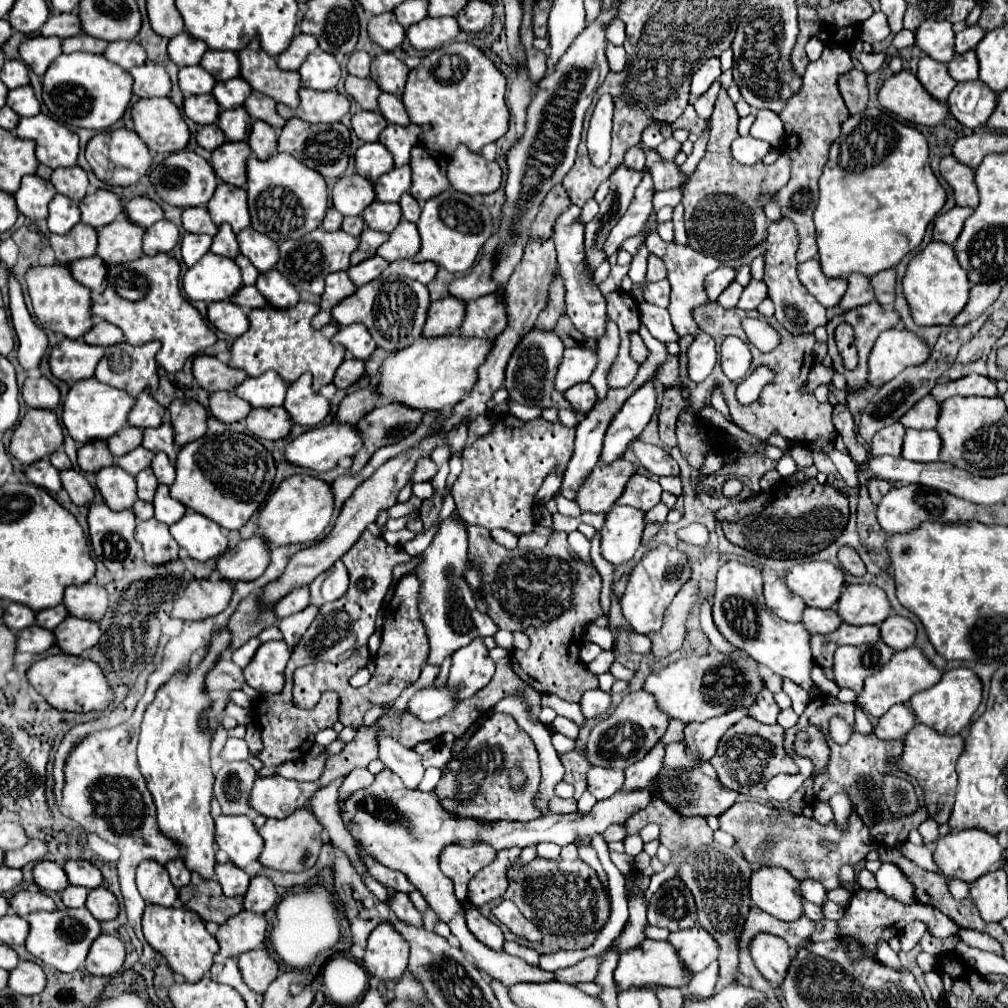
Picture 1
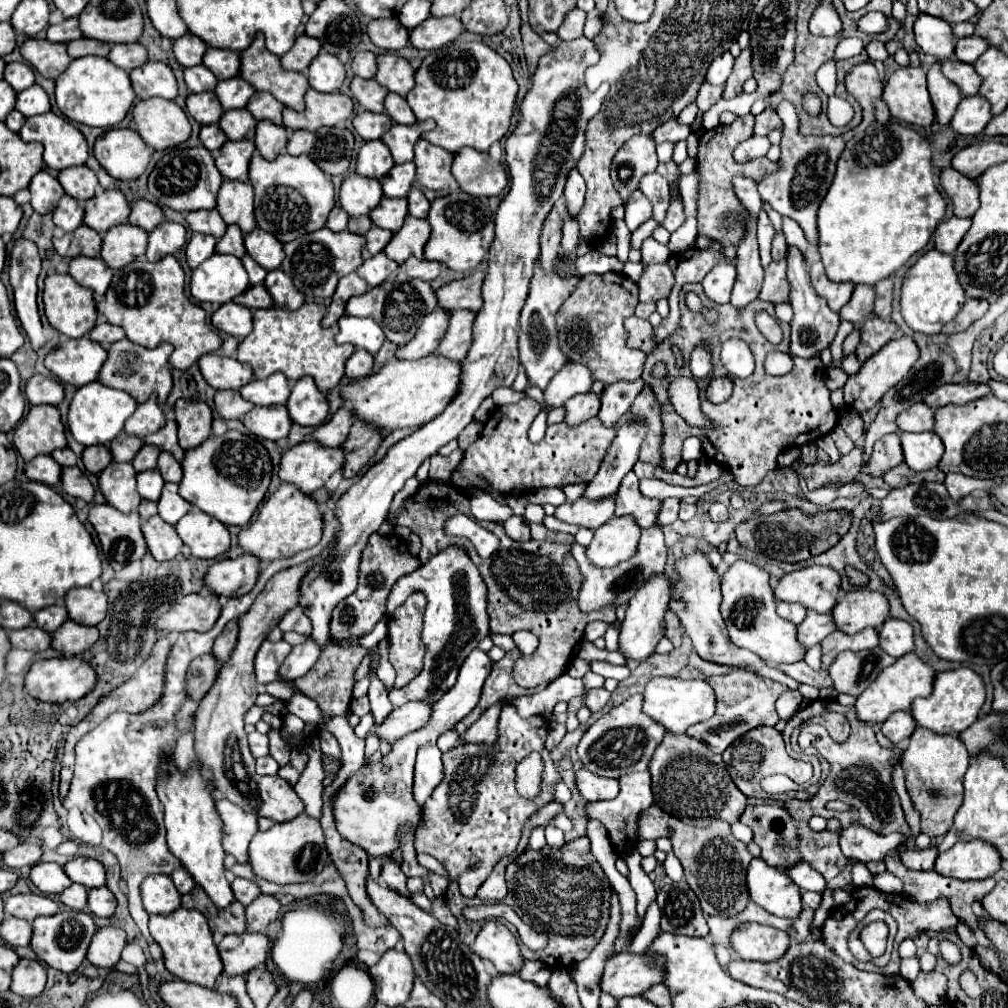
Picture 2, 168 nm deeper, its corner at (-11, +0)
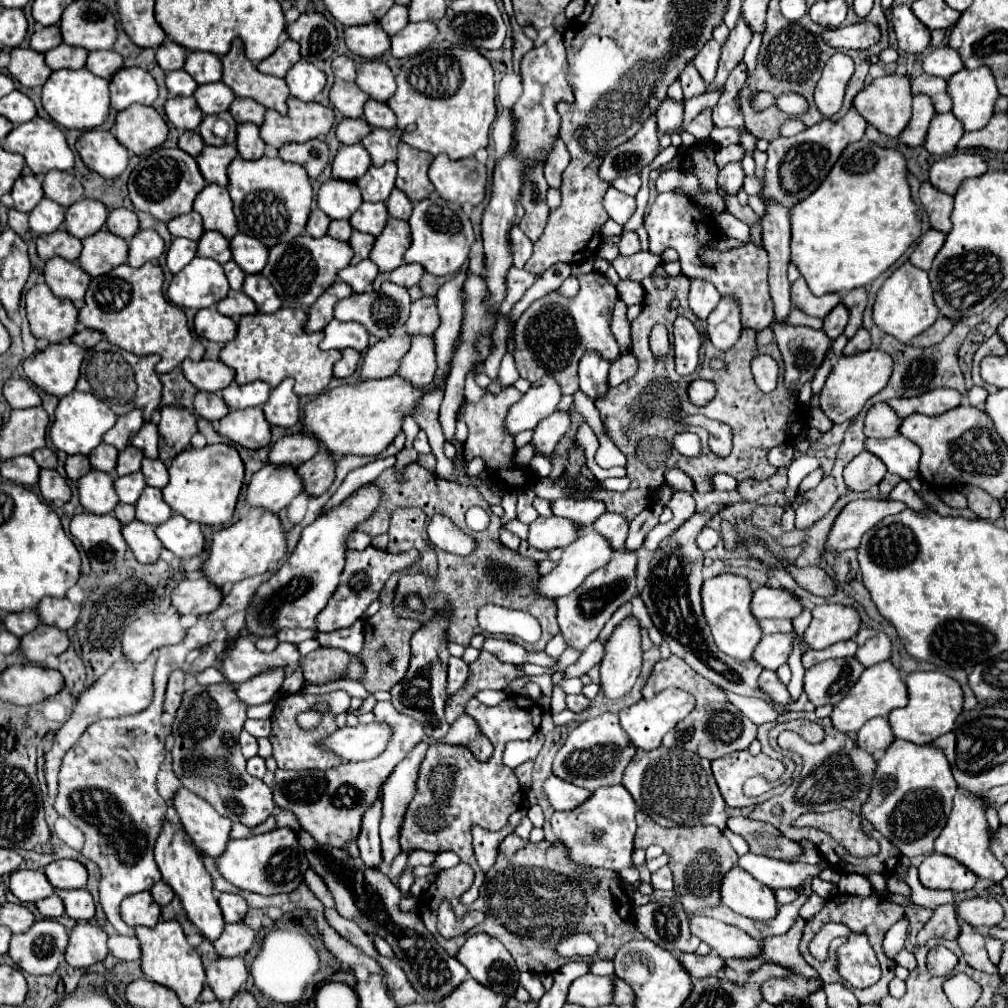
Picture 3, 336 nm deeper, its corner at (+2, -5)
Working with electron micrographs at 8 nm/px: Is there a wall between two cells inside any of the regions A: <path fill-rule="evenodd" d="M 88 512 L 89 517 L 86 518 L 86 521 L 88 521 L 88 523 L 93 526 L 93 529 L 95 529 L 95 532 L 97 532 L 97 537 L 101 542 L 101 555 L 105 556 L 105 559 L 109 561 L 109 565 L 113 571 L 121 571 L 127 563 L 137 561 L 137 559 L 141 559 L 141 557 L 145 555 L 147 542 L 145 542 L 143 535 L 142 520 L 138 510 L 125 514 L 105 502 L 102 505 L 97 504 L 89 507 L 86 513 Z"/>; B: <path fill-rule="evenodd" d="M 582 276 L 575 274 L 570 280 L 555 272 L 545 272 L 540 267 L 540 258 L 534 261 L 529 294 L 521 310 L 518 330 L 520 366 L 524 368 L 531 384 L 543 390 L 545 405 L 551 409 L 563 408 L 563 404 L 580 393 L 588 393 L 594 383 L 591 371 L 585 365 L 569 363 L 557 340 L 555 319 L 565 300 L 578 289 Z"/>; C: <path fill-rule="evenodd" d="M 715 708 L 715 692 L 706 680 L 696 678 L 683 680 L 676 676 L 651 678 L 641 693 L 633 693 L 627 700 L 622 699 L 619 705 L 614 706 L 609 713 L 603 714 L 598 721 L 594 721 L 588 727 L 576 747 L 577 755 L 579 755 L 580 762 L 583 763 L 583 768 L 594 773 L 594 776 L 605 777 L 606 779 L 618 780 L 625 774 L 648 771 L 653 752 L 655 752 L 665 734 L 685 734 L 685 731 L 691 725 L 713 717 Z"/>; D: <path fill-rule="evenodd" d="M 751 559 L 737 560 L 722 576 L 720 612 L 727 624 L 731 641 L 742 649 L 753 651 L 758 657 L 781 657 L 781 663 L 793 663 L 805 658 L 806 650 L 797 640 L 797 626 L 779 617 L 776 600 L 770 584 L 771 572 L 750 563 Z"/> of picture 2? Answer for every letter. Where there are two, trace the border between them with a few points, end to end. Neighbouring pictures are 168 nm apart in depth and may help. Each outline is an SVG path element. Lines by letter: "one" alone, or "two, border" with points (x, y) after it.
A: one
B: two, border (566, 361), (548, 381), (544, 390)
C: two, border (641, 693), (641, 709), (656, 720), (666, 733)
D: one

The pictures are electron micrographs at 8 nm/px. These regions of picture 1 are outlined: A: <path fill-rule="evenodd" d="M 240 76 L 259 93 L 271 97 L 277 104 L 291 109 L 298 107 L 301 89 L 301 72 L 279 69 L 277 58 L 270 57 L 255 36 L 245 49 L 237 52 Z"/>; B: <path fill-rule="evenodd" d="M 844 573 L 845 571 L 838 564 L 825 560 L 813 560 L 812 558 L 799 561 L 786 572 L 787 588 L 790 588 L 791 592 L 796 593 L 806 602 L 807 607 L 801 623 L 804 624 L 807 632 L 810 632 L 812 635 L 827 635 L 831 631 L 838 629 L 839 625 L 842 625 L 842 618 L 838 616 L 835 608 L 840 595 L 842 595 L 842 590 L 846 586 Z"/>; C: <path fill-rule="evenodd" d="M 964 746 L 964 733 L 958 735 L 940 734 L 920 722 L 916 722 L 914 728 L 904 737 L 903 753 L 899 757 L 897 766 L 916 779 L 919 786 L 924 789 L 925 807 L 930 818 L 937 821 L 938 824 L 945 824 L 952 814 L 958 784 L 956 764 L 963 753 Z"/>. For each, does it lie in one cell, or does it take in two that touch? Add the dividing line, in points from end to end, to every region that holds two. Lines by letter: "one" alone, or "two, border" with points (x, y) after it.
A: one
B: two, border (807, 606), (821, 608), (834, 608)
C: one

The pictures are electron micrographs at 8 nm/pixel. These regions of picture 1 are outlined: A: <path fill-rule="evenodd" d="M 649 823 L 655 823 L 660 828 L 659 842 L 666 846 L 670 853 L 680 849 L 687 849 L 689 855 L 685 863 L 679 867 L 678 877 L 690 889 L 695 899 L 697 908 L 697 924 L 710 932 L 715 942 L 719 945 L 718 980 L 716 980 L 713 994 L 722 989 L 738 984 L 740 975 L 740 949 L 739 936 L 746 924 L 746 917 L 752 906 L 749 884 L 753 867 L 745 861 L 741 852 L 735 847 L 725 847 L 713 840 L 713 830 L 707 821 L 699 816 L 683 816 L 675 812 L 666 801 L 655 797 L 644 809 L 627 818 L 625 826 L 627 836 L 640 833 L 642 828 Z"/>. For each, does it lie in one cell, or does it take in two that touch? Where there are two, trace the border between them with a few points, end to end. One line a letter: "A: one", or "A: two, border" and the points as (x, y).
A: one

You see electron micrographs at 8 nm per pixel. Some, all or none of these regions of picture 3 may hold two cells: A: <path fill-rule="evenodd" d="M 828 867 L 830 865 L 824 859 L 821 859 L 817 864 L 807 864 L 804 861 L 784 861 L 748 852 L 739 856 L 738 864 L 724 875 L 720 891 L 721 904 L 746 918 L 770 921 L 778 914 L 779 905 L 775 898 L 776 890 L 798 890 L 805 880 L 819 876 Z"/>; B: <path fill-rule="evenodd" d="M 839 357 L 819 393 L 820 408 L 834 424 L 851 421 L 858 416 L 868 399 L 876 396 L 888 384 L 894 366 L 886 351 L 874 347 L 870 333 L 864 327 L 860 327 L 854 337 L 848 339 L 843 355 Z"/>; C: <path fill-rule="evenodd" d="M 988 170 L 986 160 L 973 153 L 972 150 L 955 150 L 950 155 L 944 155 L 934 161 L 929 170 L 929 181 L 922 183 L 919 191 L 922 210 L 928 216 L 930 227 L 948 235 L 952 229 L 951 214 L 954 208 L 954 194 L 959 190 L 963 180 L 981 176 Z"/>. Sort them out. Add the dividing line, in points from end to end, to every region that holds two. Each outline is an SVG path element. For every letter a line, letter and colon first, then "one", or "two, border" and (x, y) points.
A: two, border (737, 865), (756, 878), (774, 891)
B: two, border (873, 345), (870, 349), (862, 352), (843, 355)
C: two, border (928, 181), (941, 190), (953, 197)

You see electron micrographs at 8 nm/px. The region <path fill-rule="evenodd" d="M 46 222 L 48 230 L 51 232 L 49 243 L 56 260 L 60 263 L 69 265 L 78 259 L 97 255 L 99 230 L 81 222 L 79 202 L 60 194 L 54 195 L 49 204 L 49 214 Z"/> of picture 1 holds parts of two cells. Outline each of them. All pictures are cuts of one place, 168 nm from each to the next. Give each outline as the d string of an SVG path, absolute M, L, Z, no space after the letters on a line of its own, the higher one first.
M60 194L54 195L46 222L51 234L66 235L74 225L81 222L79 202Z
M79 222L66 235L50 234L49 243L56 260L71 264L78 259L97 255L98 233L91 225Z

